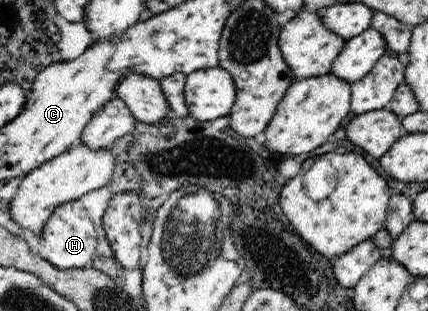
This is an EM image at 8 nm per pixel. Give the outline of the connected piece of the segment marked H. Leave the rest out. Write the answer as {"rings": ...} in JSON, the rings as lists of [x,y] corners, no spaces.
{"rings":[[[71,201],[57,206],[57,209],[47,219],[41,233],[38,254],[57,269],[86,268],[95,259],[95,243],[98,238],[95,225],[83,204],[79,201]]]}

